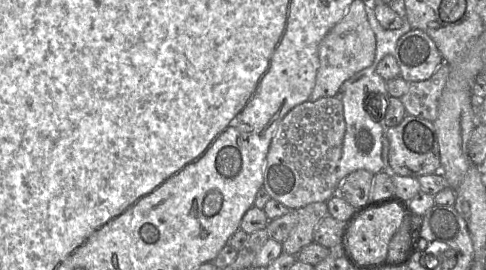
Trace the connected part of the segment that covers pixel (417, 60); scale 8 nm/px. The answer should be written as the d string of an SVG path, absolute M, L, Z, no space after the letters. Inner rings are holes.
M413 28L399 38L394 57L400 67L400 76L409 83L430 78L444 62L431 37Z

